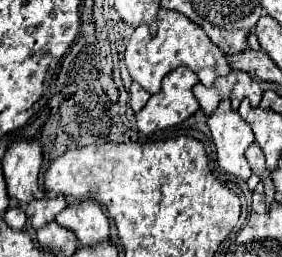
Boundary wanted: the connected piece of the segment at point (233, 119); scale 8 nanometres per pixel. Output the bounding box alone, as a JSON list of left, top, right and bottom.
[208,99,254,179]

